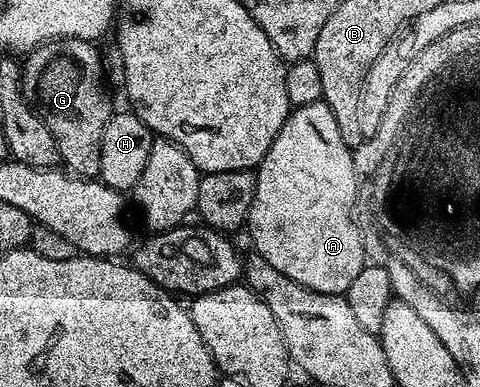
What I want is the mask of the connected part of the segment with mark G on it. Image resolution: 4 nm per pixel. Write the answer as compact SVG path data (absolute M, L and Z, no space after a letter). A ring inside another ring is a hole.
M60 37L58 41L38 45L26 54L22 62L23 94L59 144L60 162L72 174L88 179L98 178L101 171L101 131L113 112L113 106L103 94L103 61L95 48L92 42L83 41L80 37Z

